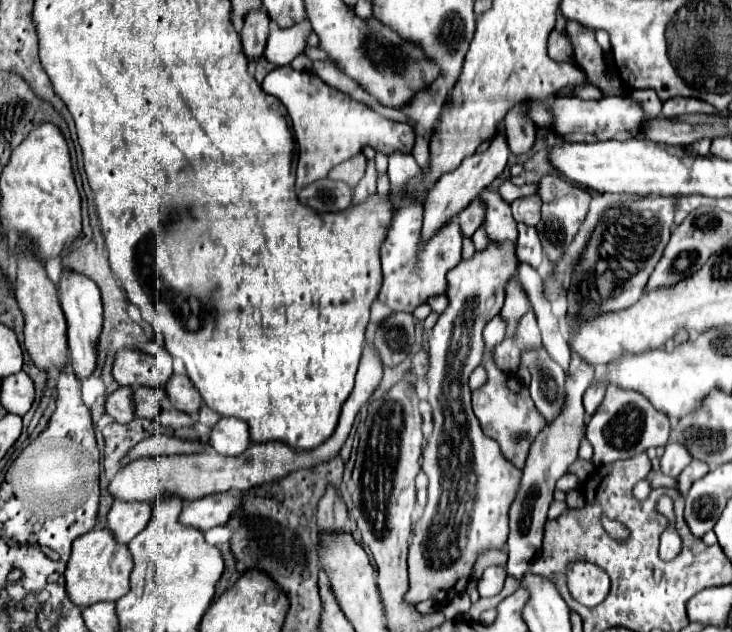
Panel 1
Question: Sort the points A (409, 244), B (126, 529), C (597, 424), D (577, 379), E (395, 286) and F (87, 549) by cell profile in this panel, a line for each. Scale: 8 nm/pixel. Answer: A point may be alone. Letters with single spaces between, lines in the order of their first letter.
A E
B
C
D
F

